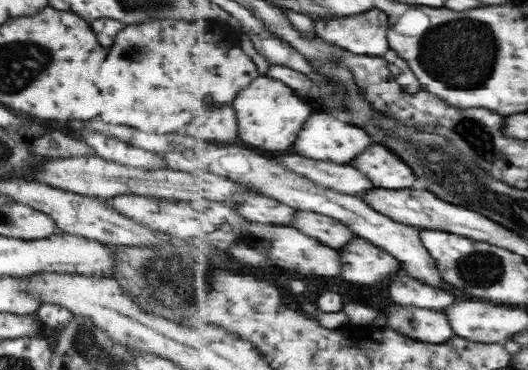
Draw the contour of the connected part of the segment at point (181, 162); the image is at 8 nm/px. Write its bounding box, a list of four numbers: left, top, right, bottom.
[159,143,443,287]

